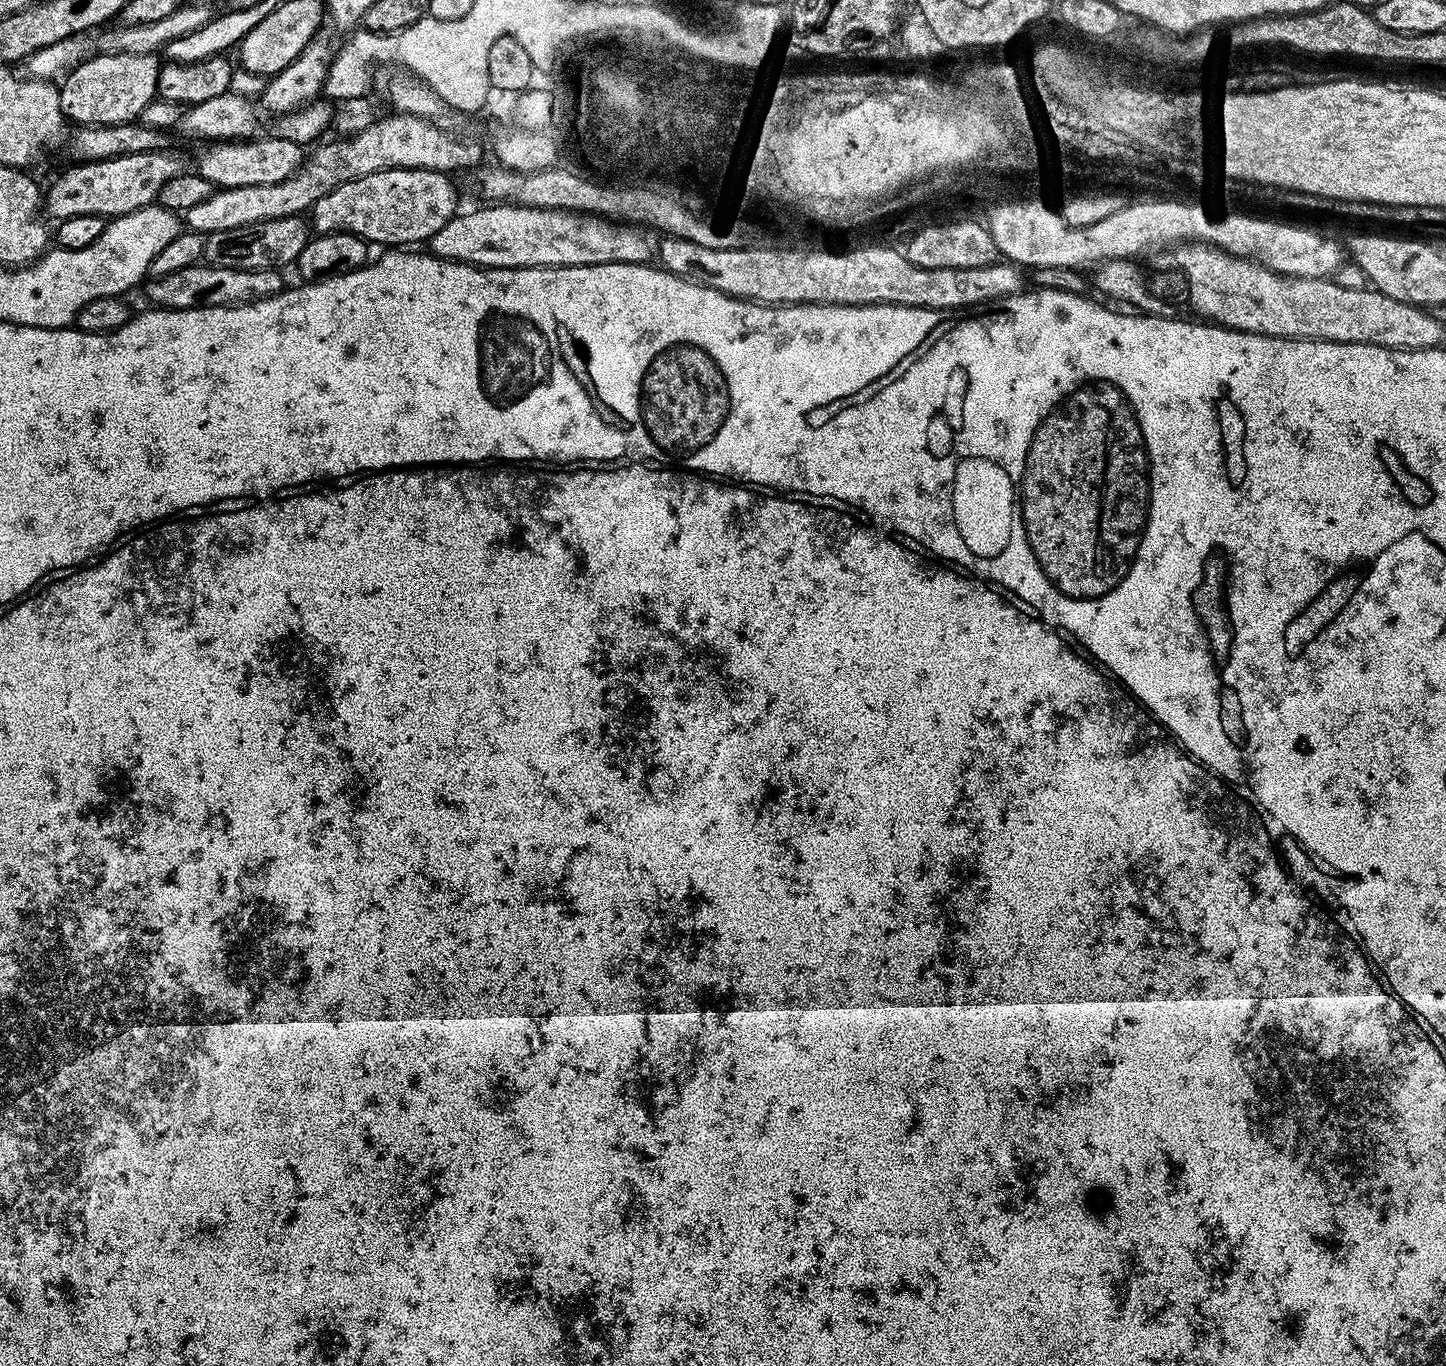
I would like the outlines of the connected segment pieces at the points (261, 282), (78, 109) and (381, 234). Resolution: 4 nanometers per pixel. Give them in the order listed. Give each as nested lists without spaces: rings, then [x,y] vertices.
[[[201,262],[186,266],[186,270],[174,270],[174,274],[149,279],[143,288],[145,287],[144,292],[148,295],[149,302],[152,303],[149,305],[160,310],[177,312],[191,308],[222,308],[251,304],[253,300],[265,300],[271,296],[277,296],[286,287],[284,274],[278,268],[234,270],[226,266],[210,266]]]
[[[100,52],[99,54],[89,55],[88,59],[79,64],[78,67],[72,69],[67,76],[63,77],[62,83],[59,85],[60,89],[60,105],[64,111],[65,117],[69,121],[73,120],[73,125],[76,126],[95,126],[97,124],[130,124],[133,123],[140,115],[142,110],[146,110],[146,106],[157,99],[158,93],[156,87],[158,86],[158,74],[160,73],[162,64],[161,61],[156,61],[157,57],[151,52]]]
[[[391,168],[390,170],[382,170],[374,174],[366,174],[357,180],[350,182],[342,182],[342,186],[338,186],[334,190],[330,190],[330,194],[322,194],[322,198],[318,198],[318,202],[310,210],[310,224],[317,233],[322,232],[349,232],[355,236],[360,236],[368,241],[369,245],[388,244],[384,246],[420,246],[420,243],[431,241],[434,234],[438,234],[438,230],[442,230],[442,226],[446,226],[446,222],[450,222],[458,214],[456,208],[456,188],[452,185],[453,177],[447,172],[435,172],[434,170],[422,170],[421,168]]]

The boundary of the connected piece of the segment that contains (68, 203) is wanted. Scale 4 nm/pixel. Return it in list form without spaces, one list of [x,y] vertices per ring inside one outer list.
[[[169,150],[154,152],[131,152],[125,156],[111,156],[108,160],[80,162],[62,173],[49,188],[42,204],[59,222],[74,218],[78,214],[98,214],[105,218],[125,216],[139,208],[147,208],[157,203],[162,186],[170,182],[179,172],[185,171],[183,164]]]

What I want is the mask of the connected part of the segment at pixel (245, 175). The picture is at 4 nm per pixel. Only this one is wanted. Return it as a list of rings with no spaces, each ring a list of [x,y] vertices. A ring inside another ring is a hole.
[[[265,135],[265,140],[240,138],[235,142],[212,142],[200,156],[198,171],[217,189],[237,188],[238,186],[270,186],[290,178],[306,159],[306,152],[301,145],[286,138]]]

